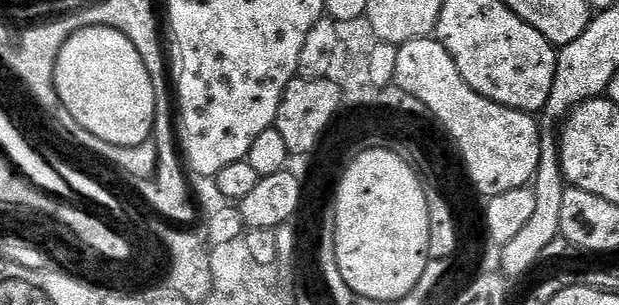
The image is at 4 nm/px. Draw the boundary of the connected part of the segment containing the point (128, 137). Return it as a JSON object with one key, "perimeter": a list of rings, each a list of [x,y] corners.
{"perimeter":[[[82,28],[76,34],[72,34],[72,38],[68,38],[68,42],[64,42],[64,46],[54,63],[52,92],[53,95],[60,98],[60,102],[68,110],[70,120],[73,123],[78,123],[82,132],[87,132],[97,138],[99,145],[105,146],[105,144],[108,144],[107,146],[111,149],[134,147],[145,144],[151,139],[154,130],[154,113],[158,110],[156,98],[154,97],[154,77],[148,74],[148,70],[144,66],[144,58],[140,58],[140,54],[136,54],[136,46],[132,46],[132,42],[116,30],[111,28]]]}

